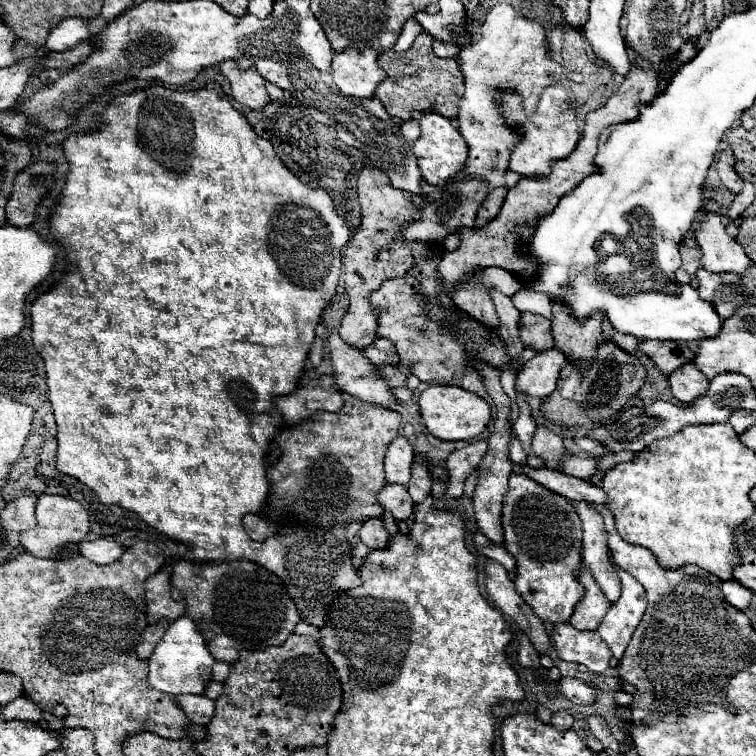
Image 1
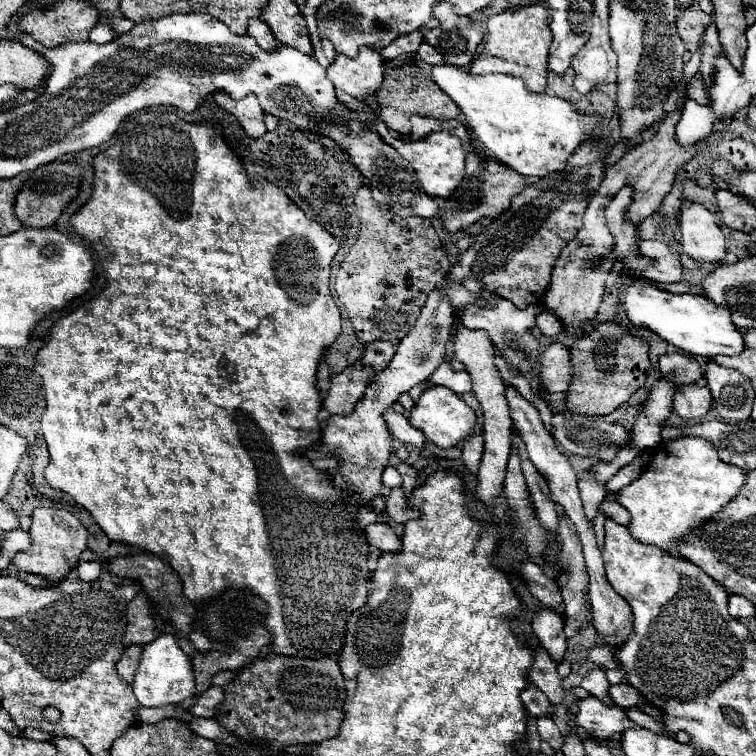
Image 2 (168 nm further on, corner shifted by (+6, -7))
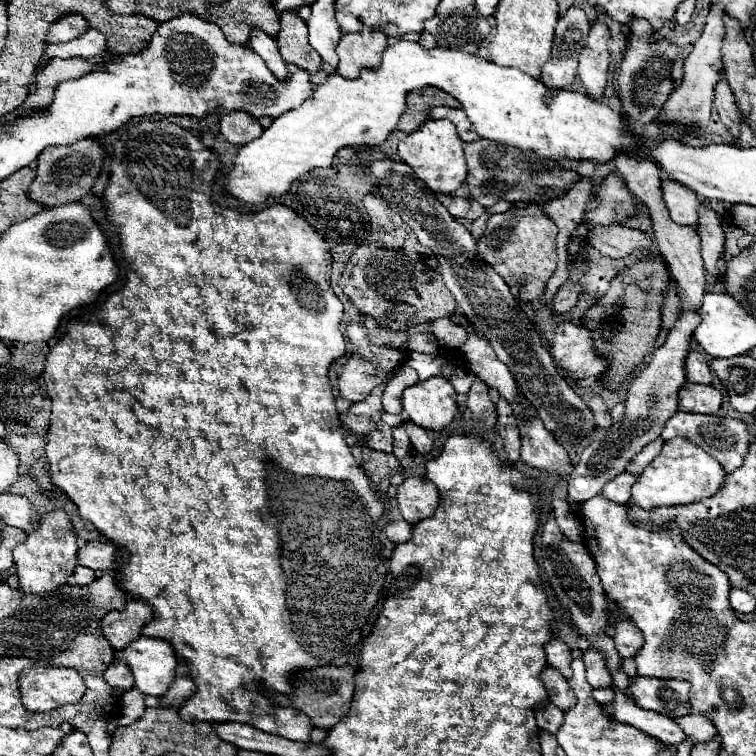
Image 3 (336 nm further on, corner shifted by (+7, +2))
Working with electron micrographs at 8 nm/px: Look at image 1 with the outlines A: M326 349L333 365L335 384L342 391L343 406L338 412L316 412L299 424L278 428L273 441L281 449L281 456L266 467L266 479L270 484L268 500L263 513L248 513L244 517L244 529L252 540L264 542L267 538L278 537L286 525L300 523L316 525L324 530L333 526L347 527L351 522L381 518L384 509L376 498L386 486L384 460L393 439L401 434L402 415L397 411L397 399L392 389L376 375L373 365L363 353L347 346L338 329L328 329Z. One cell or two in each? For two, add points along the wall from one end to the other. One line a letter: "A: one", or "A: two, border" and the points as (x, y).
A: two, border (342, 393), (347, 392), (370, 403), (382, 405), (396, 411)

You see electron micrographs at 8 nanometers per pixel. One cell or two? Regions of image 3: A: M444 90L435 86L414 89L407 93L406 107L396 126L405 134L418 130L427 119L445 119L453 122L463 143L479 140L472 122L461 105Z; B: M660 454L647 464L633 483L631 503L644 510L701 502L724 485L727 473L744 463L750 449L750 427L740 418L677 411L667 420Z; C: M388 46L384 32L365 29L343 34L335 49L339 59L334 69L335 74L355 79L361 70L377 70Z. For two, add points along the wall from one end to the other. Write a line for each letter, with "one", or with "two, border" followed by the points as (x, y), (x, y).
A: two, border (460, 109), (449, 106), (433, 106), (427, 112), (427, 118)
B: two, border (664, 441), (679, 435), (685, 436), (707, 451), (727, 472)
C: one

